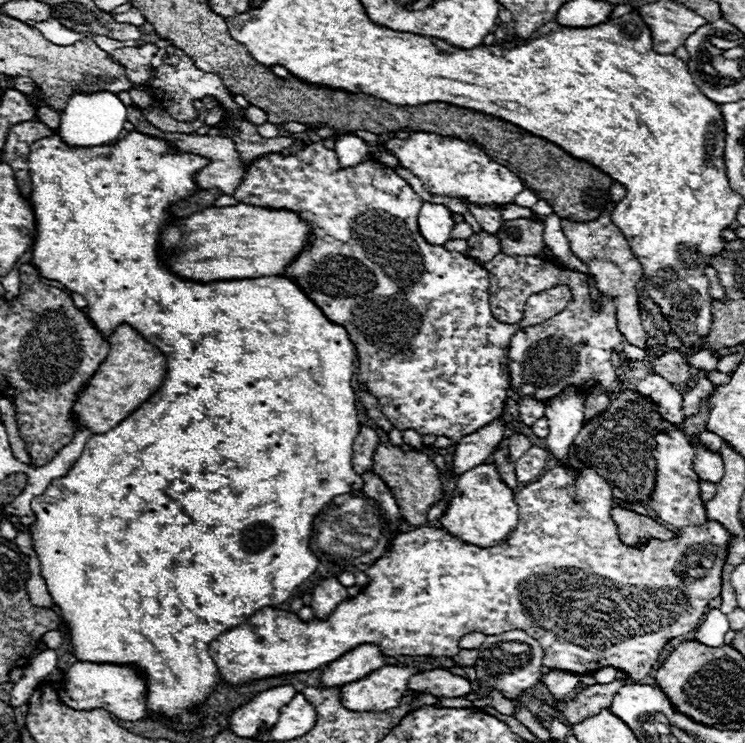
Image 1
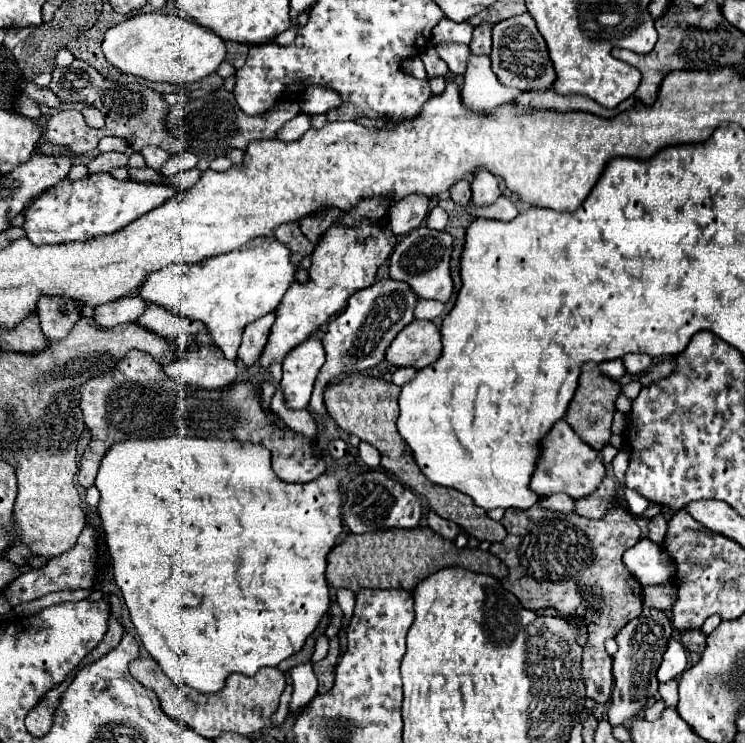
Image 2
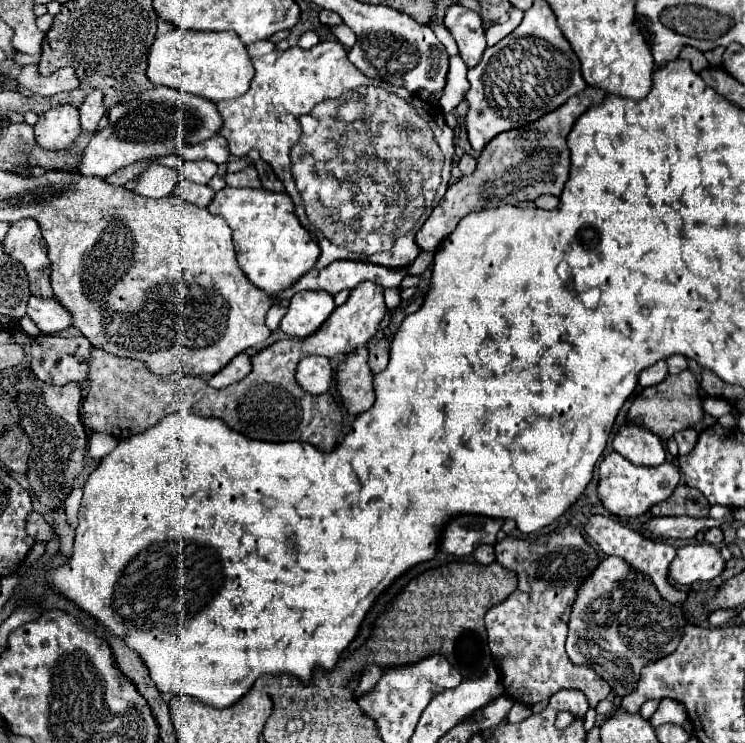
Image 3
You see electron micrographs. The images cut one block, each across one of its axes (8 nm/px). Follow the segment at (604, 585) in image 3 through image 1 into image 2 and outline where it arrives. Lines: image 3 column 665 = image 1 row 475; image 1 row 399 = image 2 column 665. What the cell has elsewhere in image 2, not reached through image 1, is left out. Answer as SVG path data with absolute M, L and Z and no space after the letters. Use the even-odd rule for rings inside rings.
M642 608L640 618L630 620L626 628L620 630L616 636L618 652L614 658L614 690L612 700L608 708L608 722L610 726L628 724L632 718L636 718L648 704L648 698L652 698L658 692L658 680L656 670L662 662L662 654L666 650L666 642L674 634L670 618L656 608Z

